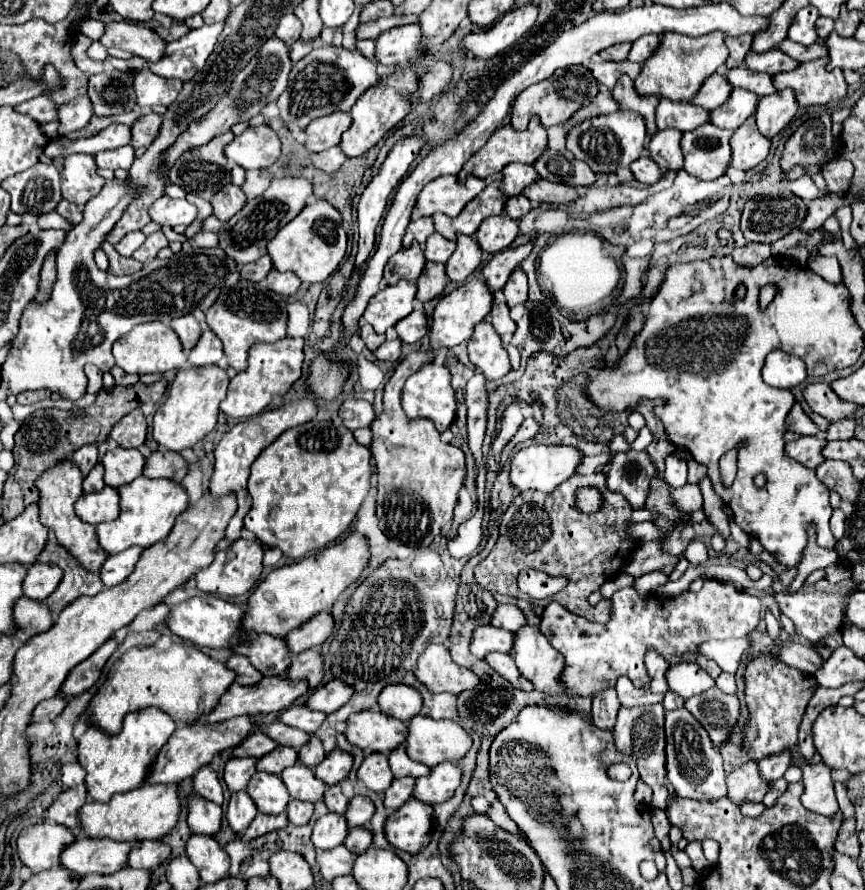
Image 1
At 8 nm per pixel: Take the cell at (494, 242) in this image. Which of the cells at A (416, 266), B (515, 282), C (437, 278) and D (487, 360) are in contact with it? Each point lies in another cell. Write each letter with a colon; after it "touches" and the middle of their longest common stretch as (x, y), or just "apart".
A: apart
B: apart
C: apart
D: apart

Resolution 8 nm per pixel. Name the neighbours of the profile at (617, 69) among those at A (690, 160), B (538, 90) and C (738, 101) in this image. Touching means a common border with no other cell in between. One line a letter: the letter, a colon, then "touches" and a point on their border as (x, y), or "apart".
A: apart
B: touches (592, 75)
C: apart

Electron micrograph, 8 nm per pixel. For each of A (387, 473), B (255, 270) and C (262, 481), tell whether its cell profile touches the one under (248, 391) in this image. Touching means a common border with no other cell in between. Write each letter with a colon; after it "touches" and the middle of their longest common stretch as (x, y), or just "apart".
A: apart
B: apart
C: apart

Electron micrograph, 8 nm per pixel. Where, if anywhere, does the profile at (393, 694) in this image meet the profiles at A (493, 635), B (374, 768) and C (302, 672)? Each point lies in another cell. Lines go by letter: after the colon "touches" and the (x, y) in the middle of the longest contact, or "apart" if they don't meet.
A: apart
B: apart
C: apart

